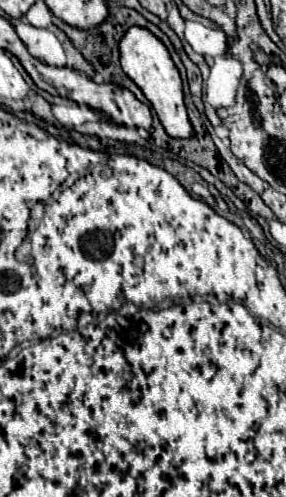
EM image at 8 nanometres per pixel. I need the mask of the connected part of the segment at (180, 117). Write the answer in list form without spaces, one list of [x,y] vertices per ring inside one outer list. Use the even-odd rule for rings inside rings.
[[[133,27],[129,33],[121,39],[121,67],[129,75],[129,79],[143,91],[151,107],[155,109],[161,125],[165,127],[167,135],[173,139],[189,139],[195,135],[193,125],[187,117],[187,109],[183,103],[183,89],[181,89],[181,77],[175,67],[175,63],[169,57],[167,47],[147,29]]]

